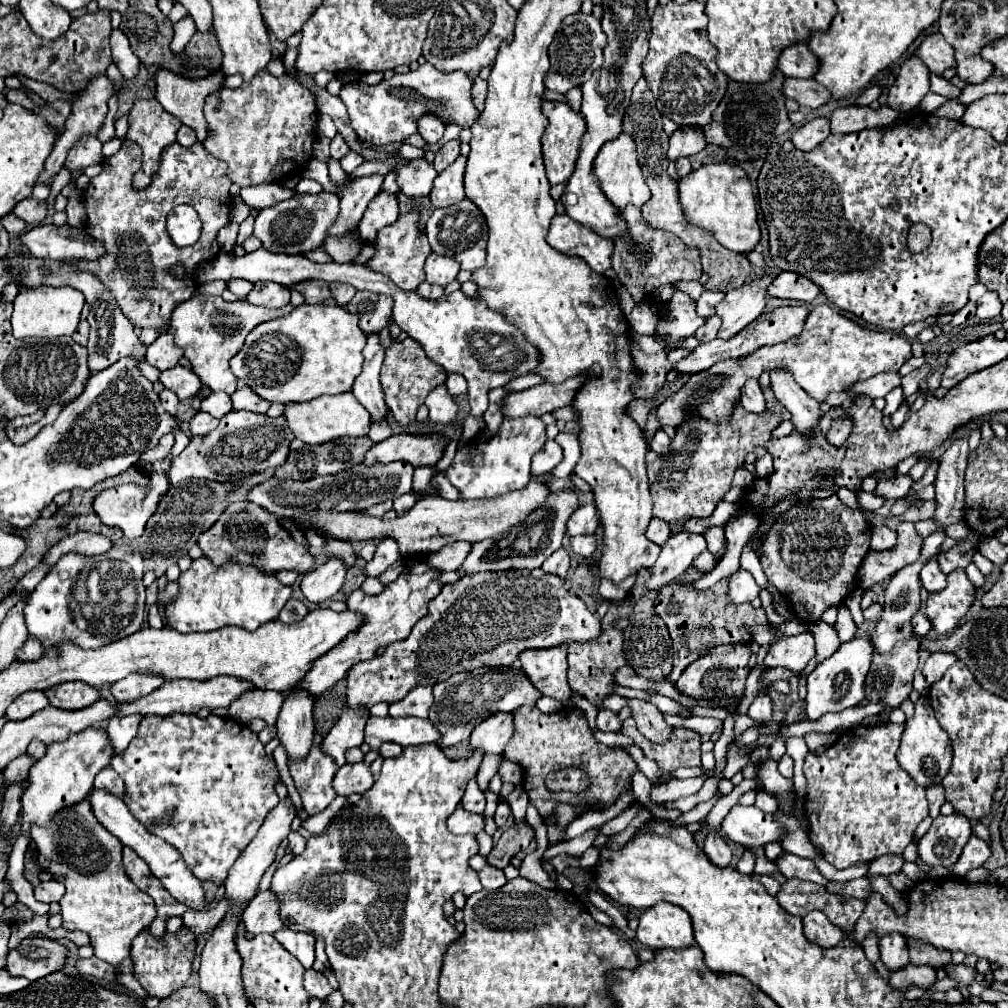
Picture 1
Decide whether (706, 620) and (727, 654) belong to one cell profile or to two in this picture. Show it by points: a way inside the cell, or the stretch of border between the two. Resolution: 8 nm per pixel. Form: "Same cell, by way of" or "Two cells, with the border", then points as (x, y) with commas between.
Two cells, with the border (675, 684), (681, 678), (683, 671), (691, 663), (697, 661), (704, 654), (709, 653), (715, 645), (742, 642), (750, 644)

